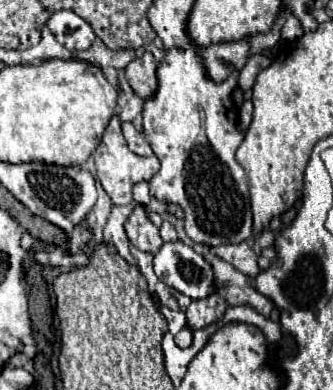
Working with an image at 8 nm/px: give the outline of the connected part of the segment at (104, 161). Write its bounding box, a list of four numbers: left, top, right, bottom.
[95,114,159,206]

